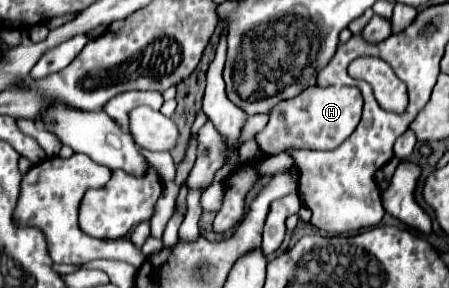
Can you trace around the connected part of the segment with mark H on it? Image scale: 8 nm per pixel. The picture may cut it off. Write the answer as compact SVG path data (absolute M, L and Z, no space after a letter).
M318 87L304 89L294 99L280 101L272 111L266 127L256 133L256 143L262 159L284 153L288 149L336 149L360 123L362 117L362 93L358 87Z

